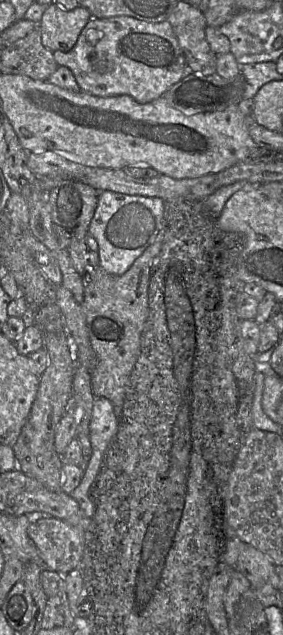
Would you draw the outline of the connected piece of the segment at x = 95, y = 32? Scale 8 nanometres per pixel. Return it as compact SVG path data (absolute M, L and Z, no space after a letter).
M128 16L92 18L67 52L54 51L59 66L67 67L82 92L97 97L128 95L138 103L162 97L172 85L191 74L170 23L149 23Z

